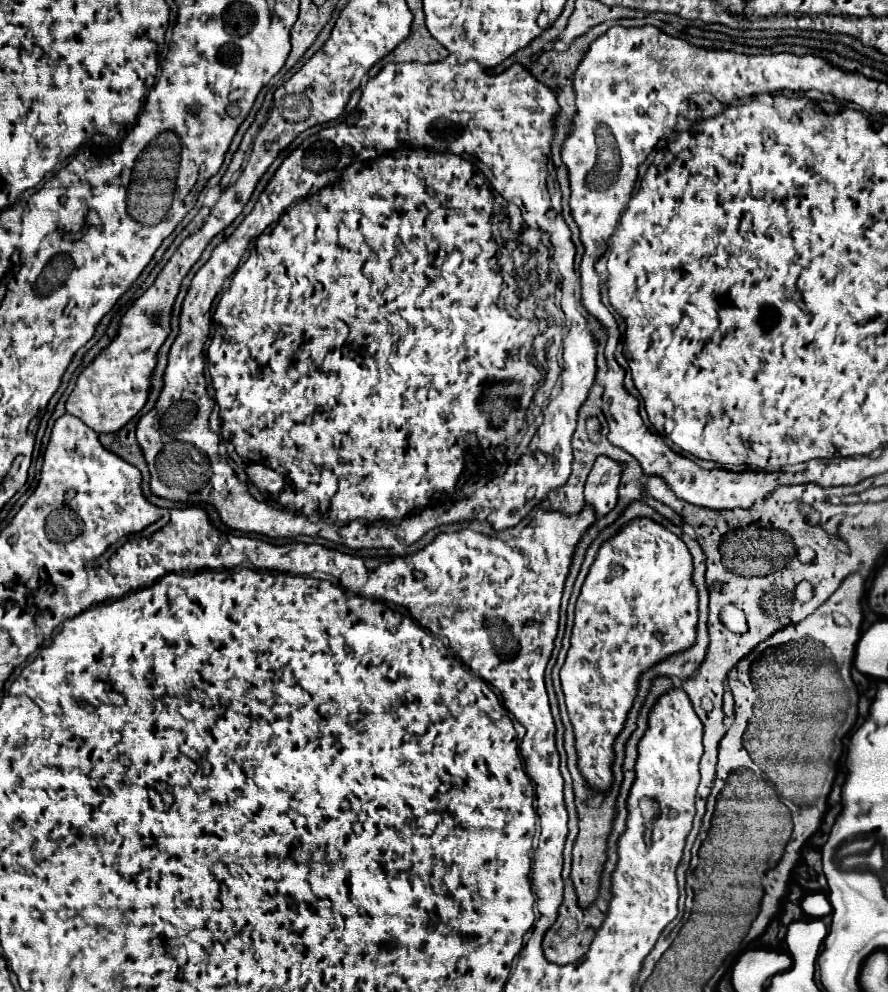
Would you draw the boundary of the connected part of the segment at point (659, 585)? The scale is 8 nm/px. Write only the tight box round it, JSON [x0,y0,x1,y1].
[560,517,698,791]

